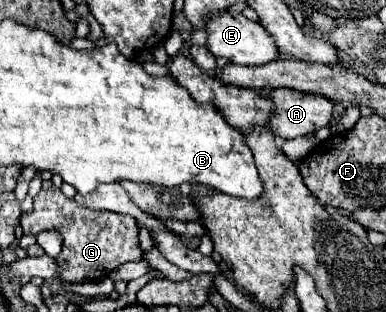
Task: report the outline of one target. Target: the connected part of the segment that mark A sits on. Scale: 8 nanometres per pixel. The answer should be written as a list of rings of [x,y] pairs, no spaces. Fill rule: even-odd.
[[[272,89],[268,97],[274,103],[268,125],[282,139],[296,139],[326,127],[334,109],[334,103],[326,97],[294,89]]]

